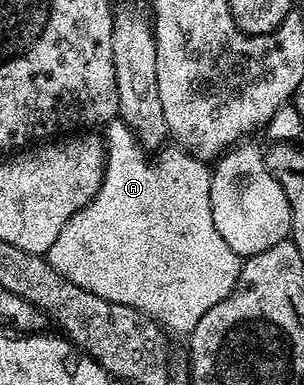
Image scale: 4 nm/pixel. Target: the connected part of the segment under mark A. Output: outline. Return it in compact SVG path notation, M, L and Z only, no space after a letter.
M134 140L109 142L106 147L107 163L103 169L101 188L97 188L97 196L93 196L93 200L85 208L81 208L73 216L69 216L65 228L61 228L57 240L53 240L53 244L47 250L45 255L47 262L57 273L65 276L65 280L77 284L77 288L85 288L85 292L93 292L93 296L101 296L101 300L137 308L142 314L151 315L169 330L171 328L175 333L183 334L183 336L190 335L197 320L201 320L201 316L205 316L205 312L209 312L209 308L213 308L213 304L221 304L221 300L225 300L225 296L229 296L233 284L237 284L237 276L240 274L242 266L240 255L235 254L233 248L229 248L229 244L223 239L222 229L217 225L216 212L211 207L212 167L206 161L195 158L194 155L188 154L175 144L160 149L157 154L159 159L155 163L147 162L148 155L143 147Z

